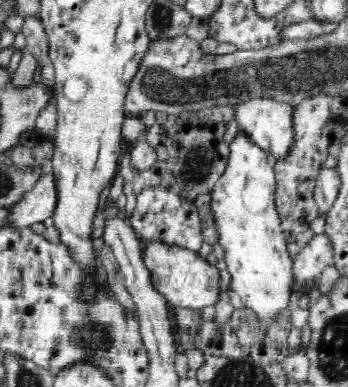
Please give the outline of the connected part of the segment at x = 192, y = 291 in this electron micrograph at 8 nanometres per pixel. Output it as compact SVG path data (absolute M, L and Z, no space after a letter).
M145 242L142 259L150 268L153 286L165 297L168 304L202 310L220 301L220 270L197 252L162 242Z

